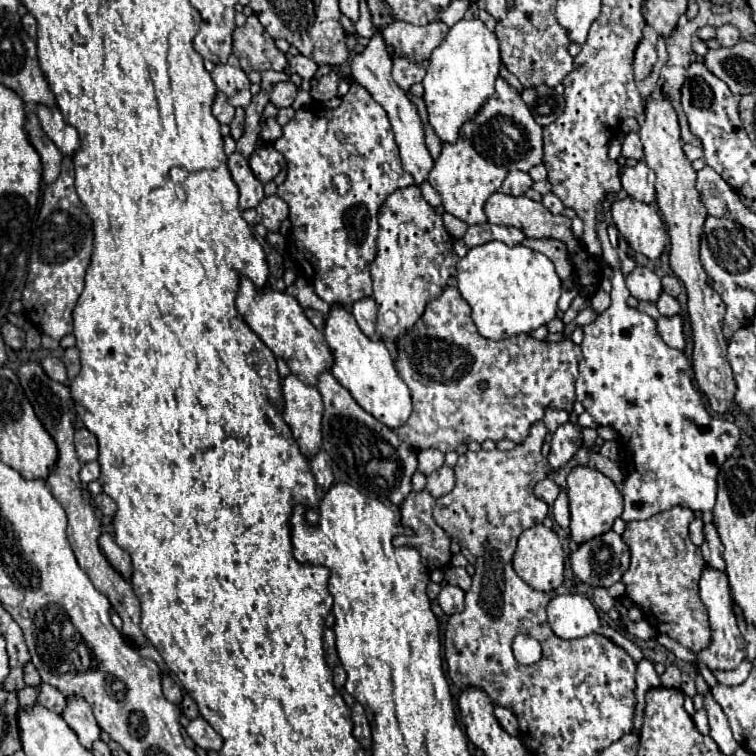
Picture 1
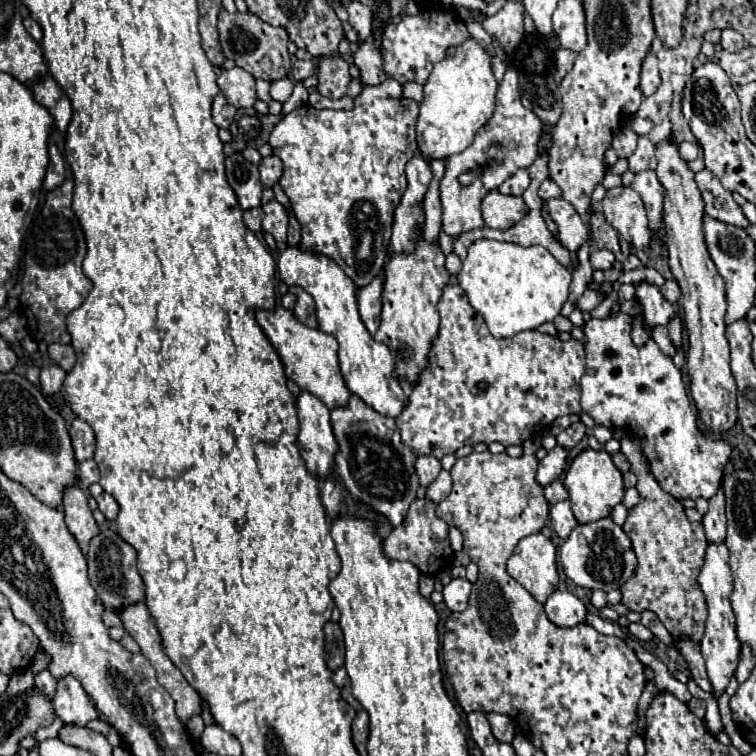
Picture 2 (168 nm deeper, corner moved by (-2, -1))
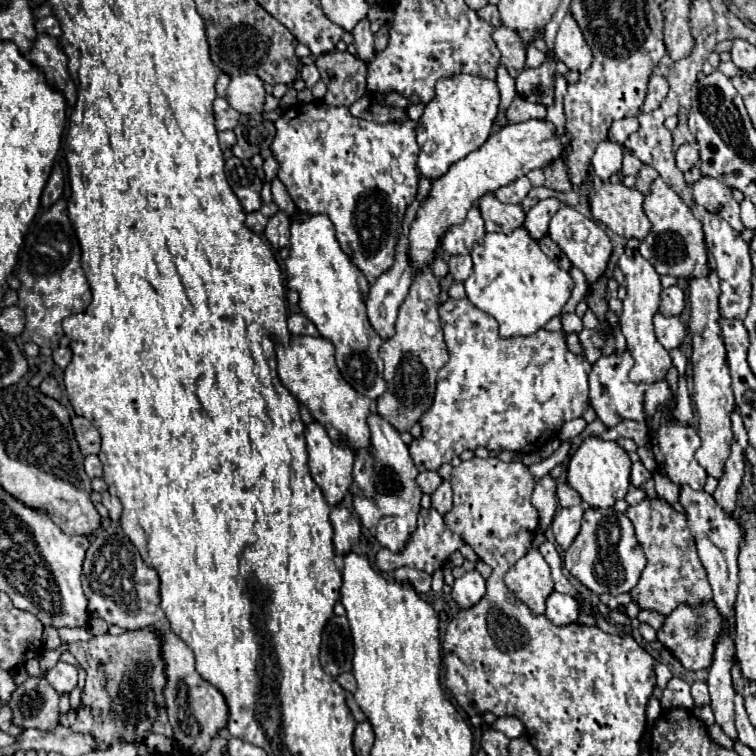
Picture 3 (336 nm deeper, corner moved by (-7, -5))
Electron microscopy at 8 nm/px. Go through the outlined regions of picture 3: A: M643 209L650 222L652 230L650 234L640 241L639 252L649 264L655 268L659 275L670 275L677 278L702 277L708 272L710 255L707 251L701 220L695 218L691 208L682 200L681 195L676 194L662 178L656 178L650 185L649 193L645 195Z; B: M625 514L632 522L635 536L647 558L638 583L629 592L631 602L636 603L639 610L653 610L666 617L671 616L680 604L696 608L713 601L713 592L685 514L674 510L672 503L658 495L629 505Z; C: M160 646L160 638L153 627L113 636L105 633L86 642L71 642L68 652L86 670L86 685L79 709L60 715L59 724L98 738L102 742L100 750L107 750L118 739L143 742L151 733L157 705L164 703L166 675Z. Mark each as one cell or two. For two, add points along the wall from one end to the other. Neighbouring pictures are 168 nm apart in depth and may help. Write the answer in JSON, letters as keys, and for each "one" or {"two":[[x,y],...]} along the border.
{"A":"one","B":"one","C":"one"}

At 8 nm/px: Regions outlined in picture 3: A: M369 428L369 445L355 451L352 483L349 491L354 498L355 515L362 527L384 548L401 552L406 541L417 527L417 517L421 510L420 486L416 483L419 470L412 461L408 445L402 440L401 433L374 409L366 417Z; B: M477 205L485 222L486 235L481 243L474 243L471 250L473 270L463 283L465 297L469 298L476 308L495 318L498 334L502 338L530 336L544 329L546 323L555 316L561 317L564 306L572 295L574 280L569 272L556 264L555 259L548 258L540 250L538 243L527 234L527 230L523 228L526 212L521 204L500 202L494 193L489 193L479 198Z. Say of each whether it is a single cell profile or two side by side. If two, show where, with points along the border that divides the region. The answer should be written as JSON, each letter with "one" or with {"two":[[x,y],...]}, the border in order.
{"A":"one","B":{"two":[[522,227],[516,227],[509,233],[486,233]]}}

